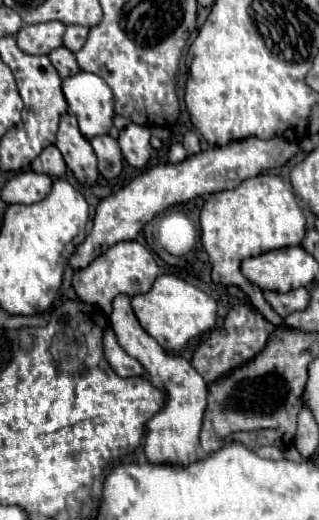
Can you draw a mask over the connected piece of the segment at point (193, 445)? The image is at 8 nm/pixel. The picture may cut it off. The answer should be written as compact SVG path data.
M119 294L113 300L111 328L113 328L119 344L123 346L123 350L141 362L151 384L155 388L159 388L167 398L163 410L157 412L145 424L145 456L149 462L157 462L157 464L163 464L163 462L183 464L183 466L191 464L197 460L199 430L201 430L203 412L207 406L207 384L185 358L167 356L163 352L163 348L157 344L157 340L141 328L129 302L131 302L131 298L127 294Z

